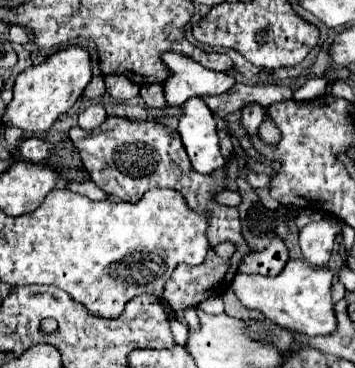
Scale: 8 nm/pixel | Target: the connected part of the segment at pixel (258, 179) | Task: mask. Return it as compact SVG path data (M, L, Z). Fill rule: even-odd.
M246 173L246 181L254 187L254 189L260 189L260 187L266 187L270 185L270 177L266 173Z

